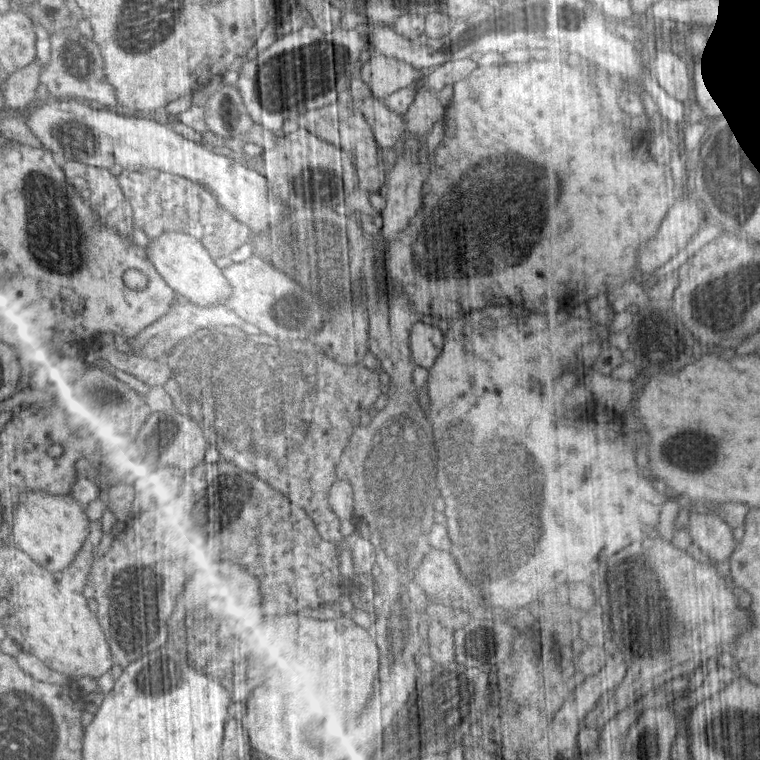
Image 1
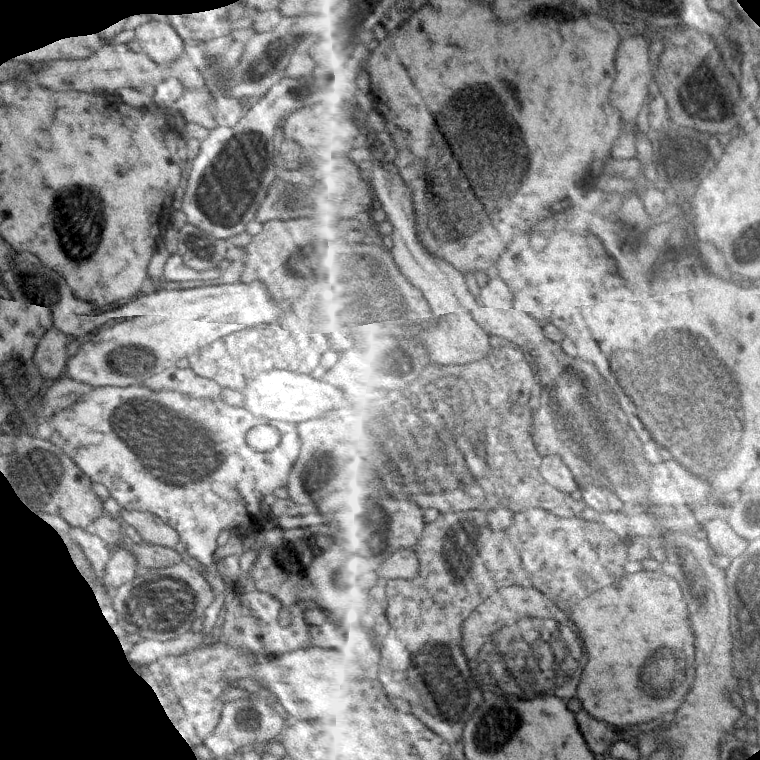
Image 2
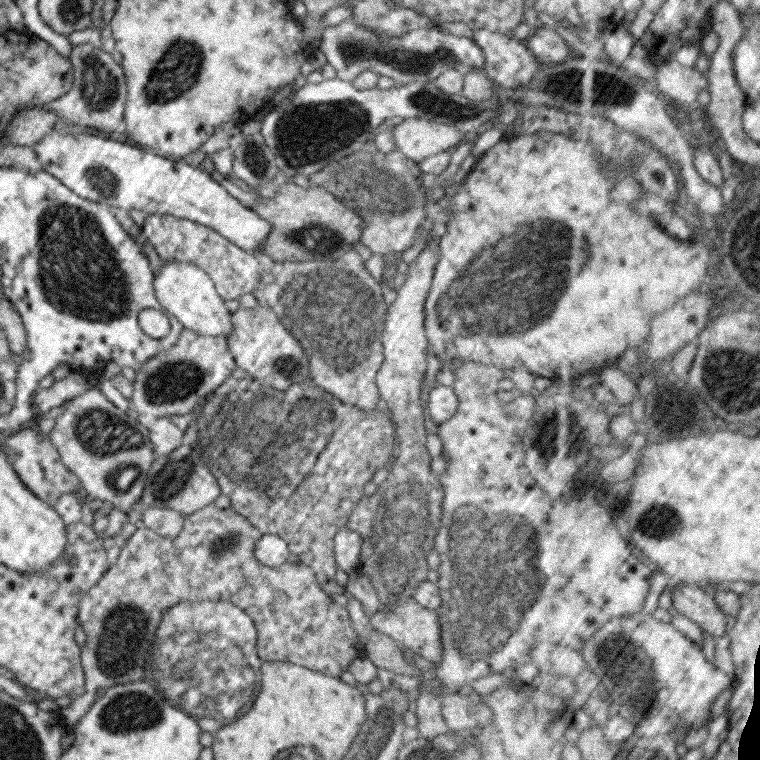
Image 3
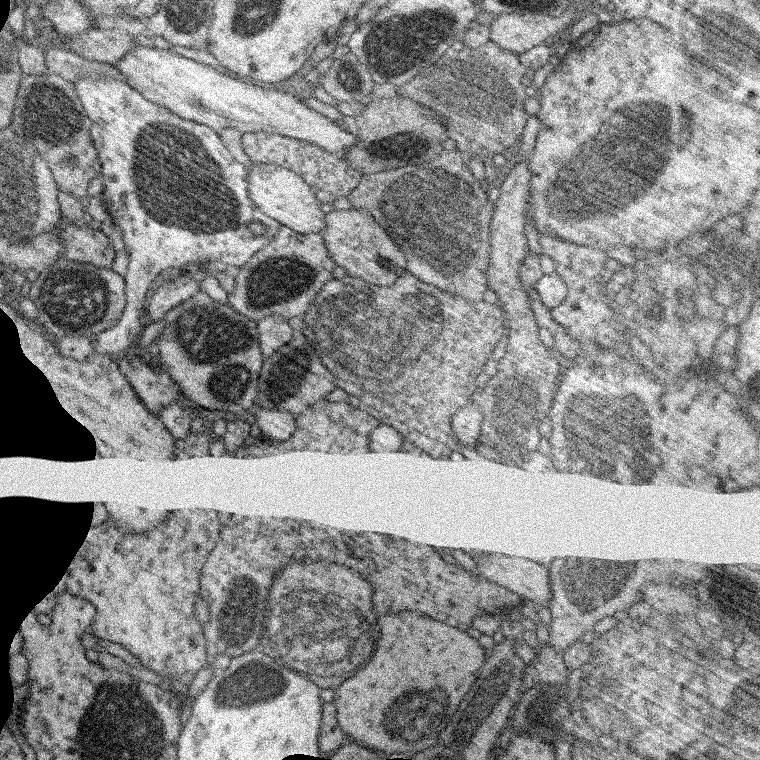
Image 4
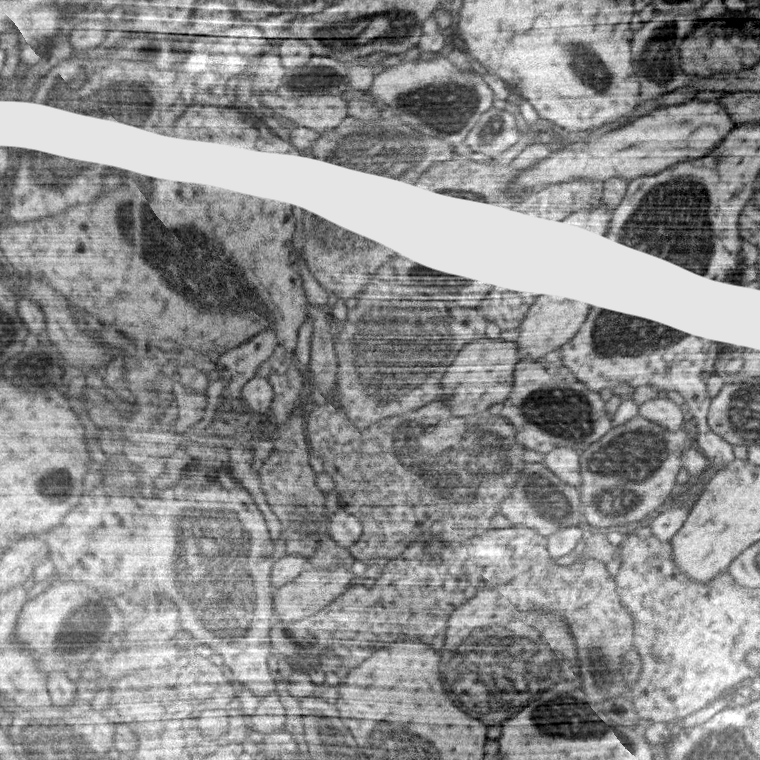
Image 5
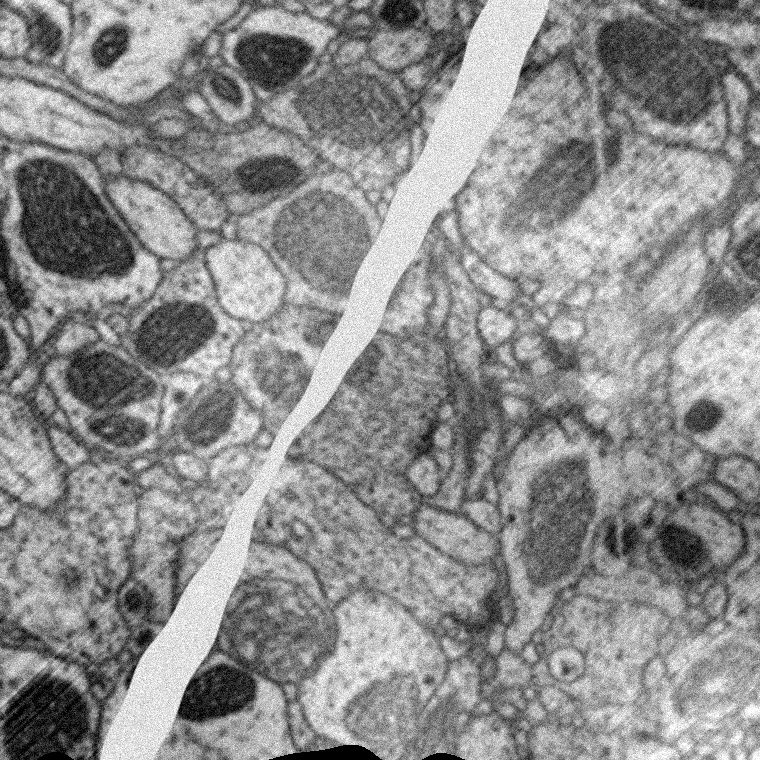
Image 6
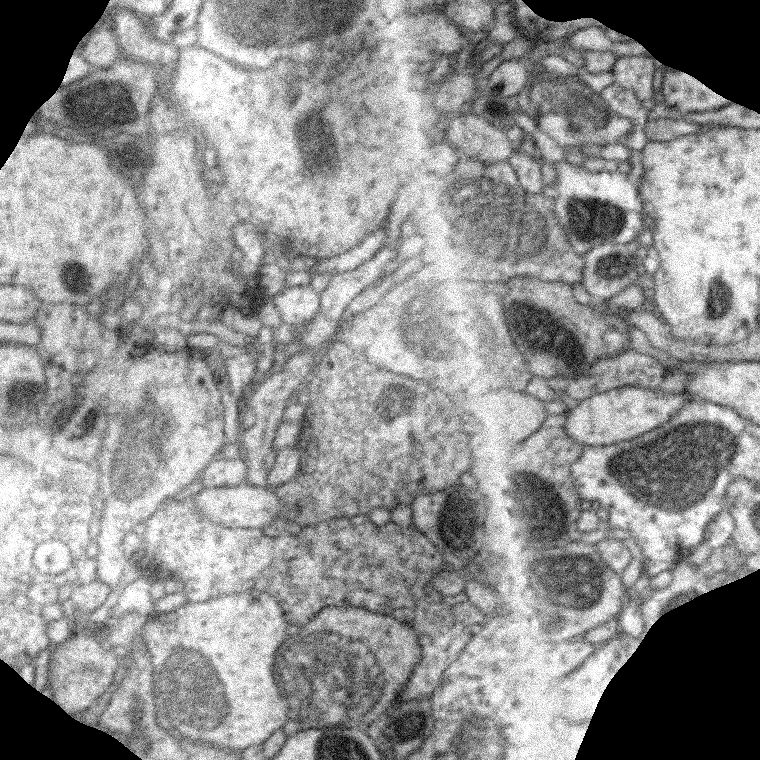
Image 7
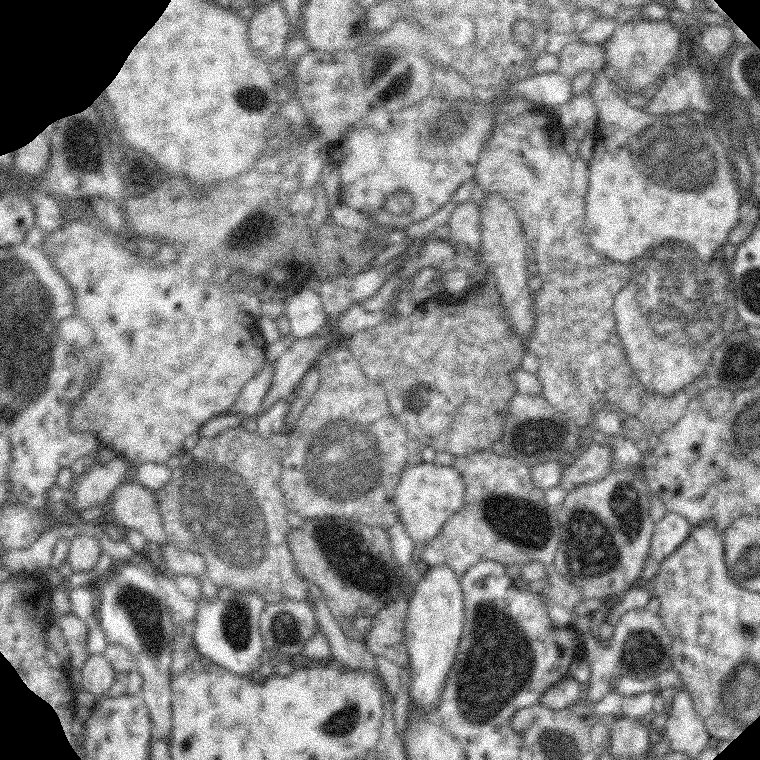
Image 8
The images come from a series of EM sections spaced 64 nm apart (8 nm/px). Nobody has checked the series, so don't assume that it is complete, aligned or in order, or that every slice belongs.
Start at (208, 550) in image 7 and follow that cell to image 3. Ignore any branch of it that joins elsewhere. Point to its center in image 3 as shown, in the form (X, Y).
(213, 559)

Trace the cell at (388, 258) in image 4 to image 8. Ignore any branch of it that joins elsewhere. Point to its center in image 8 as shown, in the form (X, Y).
(427, 496)

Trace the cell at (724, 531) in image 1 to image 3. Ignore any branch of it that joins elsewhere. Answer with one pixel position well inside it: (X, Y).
(699, 604)

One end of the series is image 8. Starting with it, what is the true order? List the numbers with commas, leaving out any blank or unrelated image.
8, 7, 6, 5, 4, 3, 2, 1

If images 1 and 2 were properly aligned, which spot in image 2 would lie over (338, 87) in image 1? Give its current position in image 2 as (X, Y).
(276, 163)

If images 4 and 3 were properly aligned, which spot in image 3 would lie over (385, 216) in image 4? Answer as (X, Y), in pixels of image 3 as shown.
(282, 312)

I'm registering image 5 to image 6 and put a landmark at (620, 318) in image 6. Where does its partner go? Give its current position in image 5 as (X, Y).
(136, 382)

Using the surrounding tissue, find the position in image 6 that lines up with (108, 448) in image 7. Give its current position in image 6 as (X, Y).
(580, 545)

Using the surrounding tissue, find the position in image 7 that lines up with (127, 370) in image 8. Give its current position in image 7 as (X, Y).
(332, 117)

